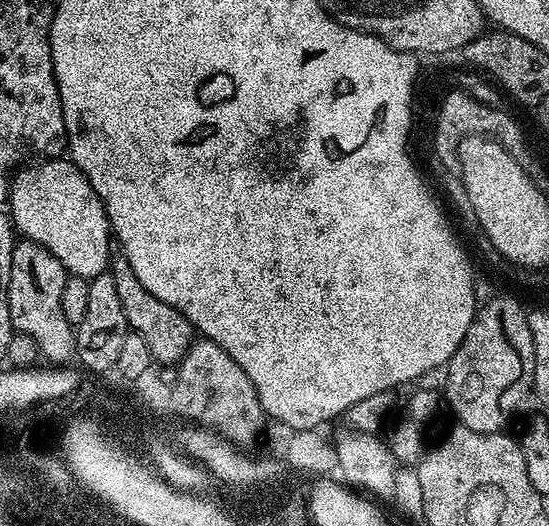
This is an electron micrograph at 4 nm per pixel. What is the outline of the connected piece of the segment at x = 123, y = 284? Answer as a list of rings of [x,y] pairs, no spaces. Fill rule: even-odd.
[[[114,254],[114,258],[113,255],[111,258],[111,273],[115,280],[115,289],[119,292],[119,301],[123,304],[123,316],[127,316],[129,321],[130,331],[147,340],[147,348],[151,348],[154,363],[161,365],[162,362],[169,368],[176,367],[189,351],[189,345],[195,341],[193,325],[187,320],[187,316],[171,308],[171,304],[163,304],[159,296],[151,296],[151,292],[147,292],[147,288],[139,284],[139,276],[131,272],[131,264],[125,254]]]

